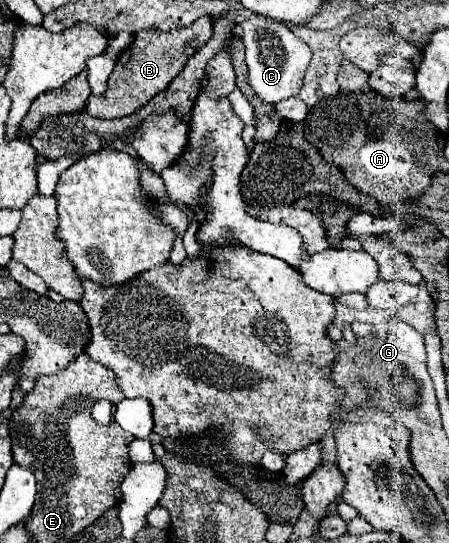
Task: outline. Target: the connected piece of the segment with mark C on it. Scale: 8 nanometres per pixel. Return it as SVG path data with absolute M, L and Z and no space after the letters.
M254 18L238 24L238 34L246 46L246 64L248 64L248 84L254 94L266 104L278 104L300 92L302 78L306 74L312 50L292 34L284 24L278 24L268 18Z

